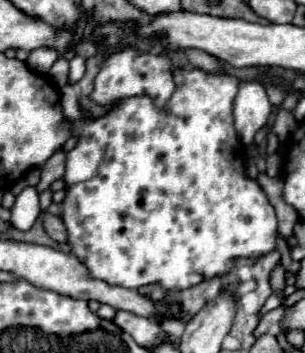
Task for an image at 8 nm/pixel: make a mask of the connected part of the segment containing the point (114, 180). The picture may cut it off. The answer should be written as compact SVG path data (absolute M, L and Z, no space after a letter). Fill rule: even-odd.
M175 69L173 77L175 77L175 93L165 103L165 107L159 109L159 107L155 107L153 99L149 99L149 95L139 95L139 97L123 99L103 117L91 117L81 109L77 89L73 85L65 85L61 89L63 119L69 123L71 135L77 137L77 145L71 151L67 151L67 161L65 161L63 181L65 181L67 195L63 201L63 217L61 219L67 227L67 251L77 255L77 259L81 263L85 263L85 269L89 271L89 275L93 279L101 279L105 283L113 283L113 285L129 287L129 289L157 283L163 293L173 293L173 291L191 289L205 279L213 279L221 273L231 271L235 267L237 257L259 257L259 255L267 255L269 251L275 249L275 241L277 241L275 209L269 203L263 189L257 185L257 181L247 177L245 165L239 155L241 141L233 127L231 105L237 95L239 79L229 73L207 73L201 69Z

